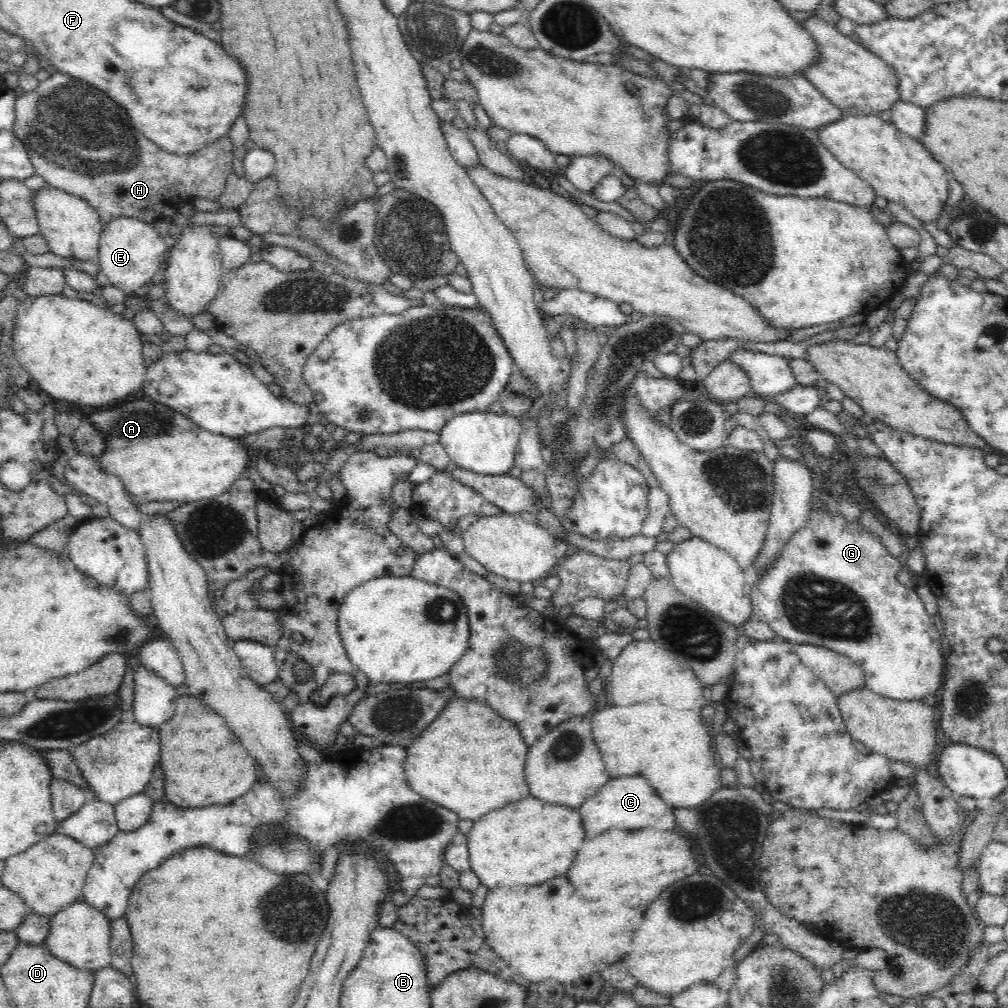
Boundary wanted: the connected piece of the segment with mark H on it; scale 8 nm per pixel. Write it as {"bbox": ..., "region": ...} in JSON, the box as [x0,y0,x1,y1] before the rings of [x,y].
{"bbox":[10,69,234,225],"region":[[[53,69],[50,76],[40,81],[34,90],[16,96],[14,124],[10,131],[26,147],[35,174],[42,176],[50,187],[82,197],[83,201],[96,209],[103,225],[118,217],[154,223],[176,214],[180,204],[190,203],[195,198],[212,201],[219,198],[226,184],[226,176],[231,173],[234,158],[228,135],[192,154],[176,156],[146,140],[130,124],[131,118],[103,90]]]}

